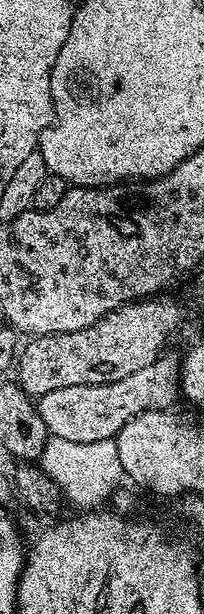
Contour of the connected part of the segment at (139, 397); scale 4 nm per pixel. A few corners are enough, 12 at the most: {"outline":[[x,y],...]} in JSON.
{"outline":[[181,358],[36,401],[49,434],[111,441],[130,419],[171,410]]}

